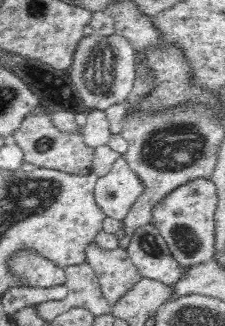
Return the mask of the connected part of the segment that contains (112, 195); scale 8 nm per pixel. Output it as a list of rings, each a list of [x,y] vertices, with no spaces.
[[[121,157],[112,165],[110,173],[96,181],[94,199],[105,216],[123,220],[143,191],[142,181]]]

